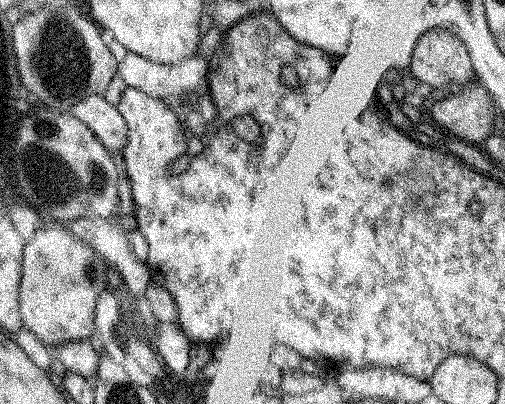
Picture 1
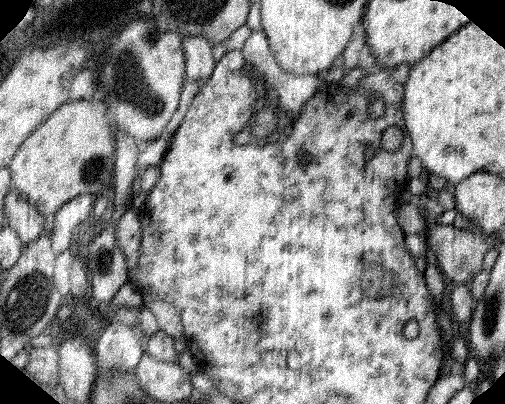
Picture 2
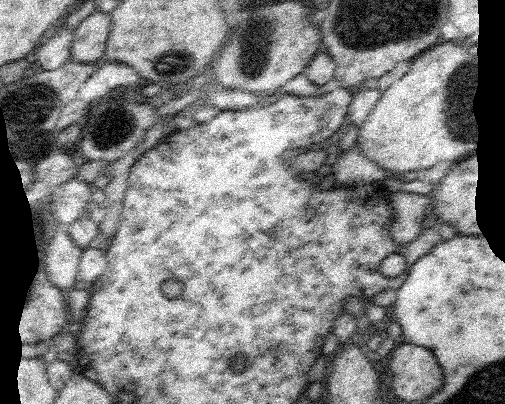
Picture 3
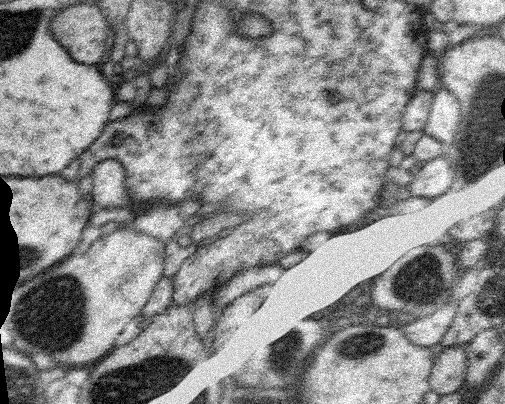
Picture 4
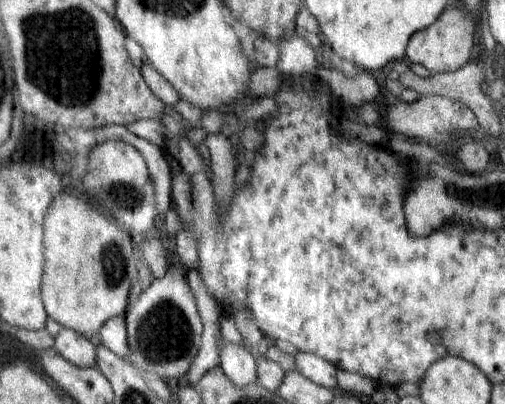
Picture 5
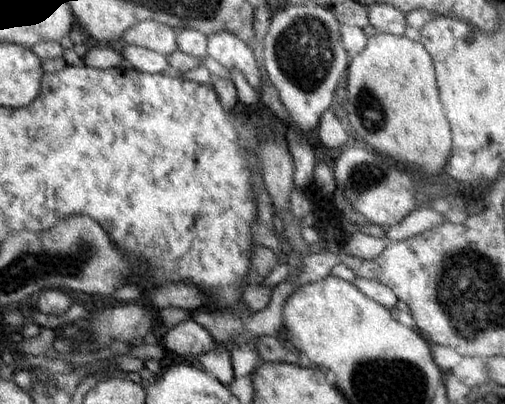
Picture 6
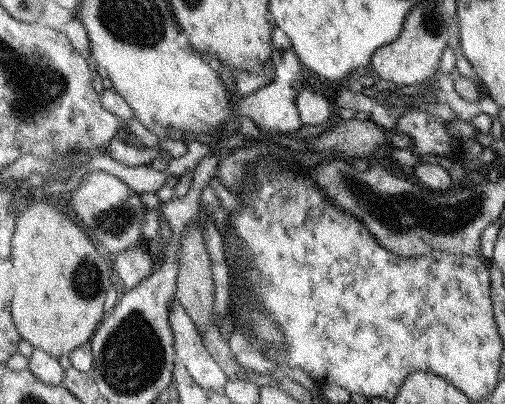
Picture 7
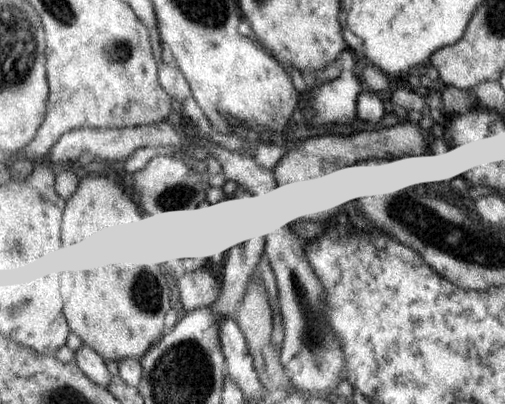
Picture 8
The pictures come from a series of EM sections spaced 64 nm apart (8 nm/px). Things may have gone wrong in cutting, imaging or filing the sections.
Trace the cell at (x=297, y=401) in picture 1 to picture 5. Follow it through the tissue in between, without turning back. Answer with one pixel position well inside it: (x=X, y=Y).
(x=297, y=390)

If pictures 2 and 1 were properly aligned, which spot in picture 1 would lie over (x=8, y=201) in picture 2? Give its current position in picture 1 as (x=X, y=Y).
(x=49, y=351)

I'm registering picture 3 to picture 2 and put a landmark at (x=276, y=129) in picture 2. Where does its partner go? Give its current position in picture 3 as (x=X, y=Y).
(x=322, y=170)

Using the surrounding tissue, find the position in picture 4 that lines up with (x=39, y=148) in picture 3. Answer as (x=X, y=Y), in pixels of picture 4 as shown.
(x=490, y=247)

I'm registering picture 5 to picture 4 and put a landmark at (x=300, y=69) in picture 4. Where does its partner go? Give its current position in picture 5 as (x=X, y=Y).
(x=370, y=258)

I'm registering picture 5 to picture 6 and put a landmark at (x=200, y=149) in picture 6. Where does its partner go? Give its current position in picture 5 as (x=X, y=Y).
(x=289, y=267)

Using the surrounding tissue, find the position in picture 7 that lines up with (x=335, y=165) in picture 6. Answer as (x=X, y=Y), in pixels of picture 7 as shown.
(x=132, y=241)

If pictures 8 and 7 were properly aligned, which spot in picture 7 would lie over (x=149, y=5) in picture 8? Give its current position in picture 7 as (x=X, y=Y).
(x=86, y=32)

